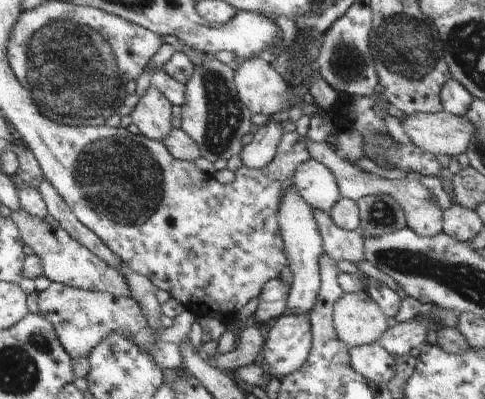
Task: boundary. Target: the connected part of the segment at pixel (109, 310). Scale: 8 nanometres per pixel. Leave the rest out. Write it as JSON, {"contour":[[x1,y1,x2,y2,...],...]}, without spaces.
{"contour":[[50,284,44,292,40,292,40,314,52,320,56,326,56,332,70,354,70,358,76,356,88,356,90,350,94,350,102,340,112,336,114,332,132,338,138,342,144,350,152,352,154,360,158,366,162,366,164,372,176,372,184,370,184,356,182,356,182,344,190,344,190,332,192,332,192,322,198,320,192,310,184,310,178,318,174,318,174,326,166,328,162,334,162,346,158,346,154,338,154,330,150,328,138,300,134,298,120,298,114,294,104,294,104,292,88,292,80,288,72,288,66,284]]}

